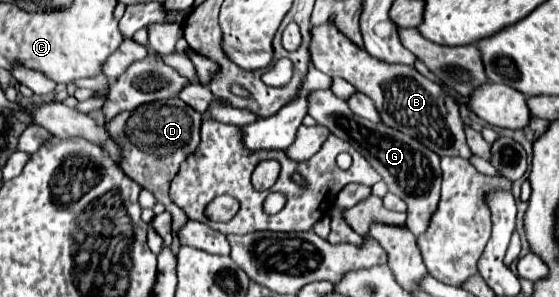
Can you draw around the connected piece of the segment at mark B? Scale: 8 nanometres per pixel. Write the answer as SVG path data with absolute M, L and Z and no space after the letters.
M326 22L322 26L312 28L310 54L312 54L312 64L320 72L328 74L330 78L340 76L346 82L350 82L358 92L366 94L374 102L380 120L386 126L422 142L438 156L470 158L472 152L466 144L464 122L460 118L458 102L450 98L438 84L424 78L412 66L388 64L384 60L370 56L366 48L360 48L352 40L348 40L334 22Z

